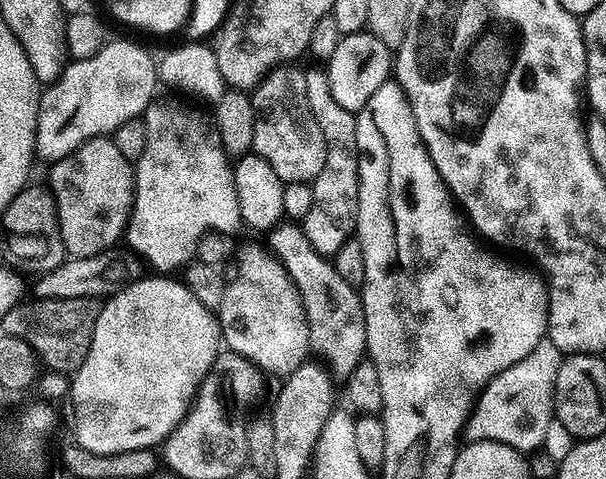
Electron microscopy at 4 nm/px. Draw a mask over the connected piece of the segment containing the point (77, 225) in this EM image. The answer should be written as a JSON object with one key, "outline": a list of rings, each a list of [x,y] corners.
{"outline":[[[97,136],[81,144],[72,154],[53,161],[49,168],[48,187],[56,202],[58,225],[67,257],[92,258],[102,252],[110,252],[113,244],[123,239],[126,224],[130,221],[130,211],[134,205],[135,165],[128,158],[124,158],[124,154],[120,154],[113,139]]]}

